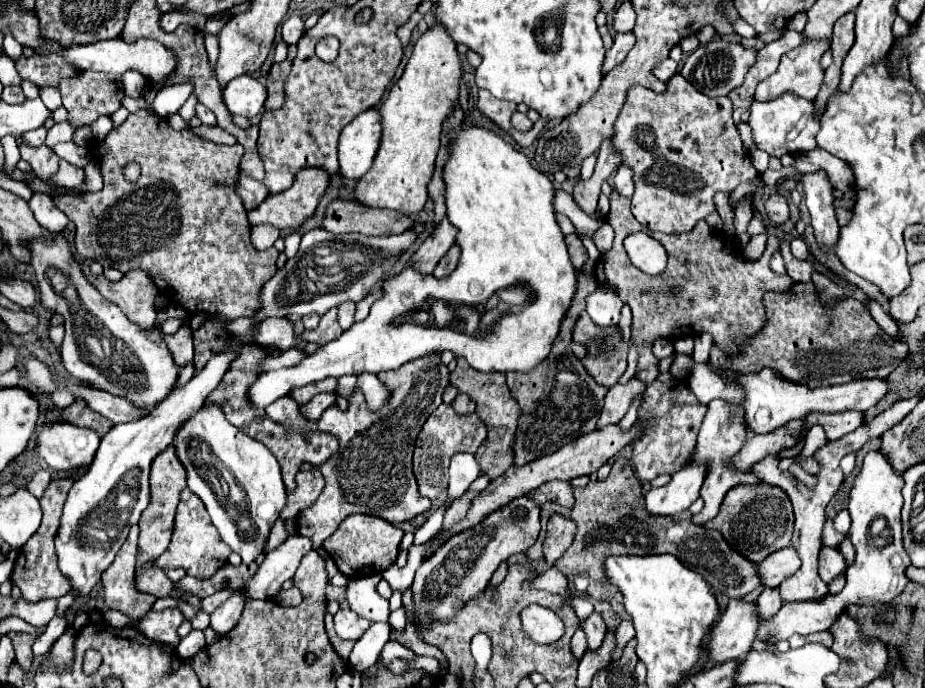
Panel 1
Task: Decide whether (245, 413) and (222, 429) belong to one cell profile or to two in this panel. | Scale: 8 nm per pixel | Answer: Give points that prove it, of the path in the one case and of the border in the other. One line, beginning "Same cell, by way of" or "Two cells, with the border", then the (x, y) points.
Two cells, with the border (207, 405), (219, 405), (221, 411), (224, 411), (225, 417), (237, 429), (246, 433), (249, 437), (264, 443), (277, 458)

